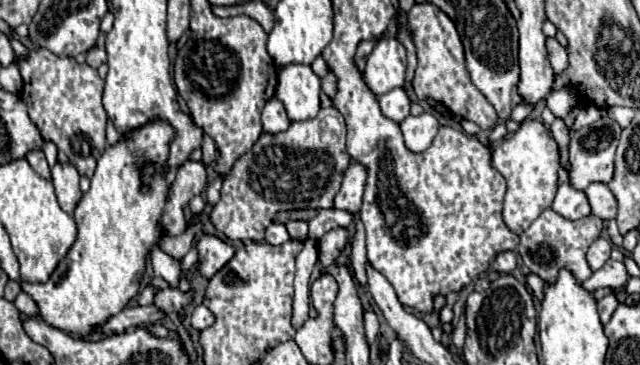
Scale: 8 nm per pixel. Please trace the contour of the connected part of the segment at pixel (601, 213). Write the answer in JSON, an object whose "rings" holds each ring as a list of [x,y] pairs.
{"rings":[[[600,182],[590,184],[586,188],[586,196],[594,216],[598,216],[600,220],[612,220],[616,216],[616,198],[606,184],[600,184]]]}

